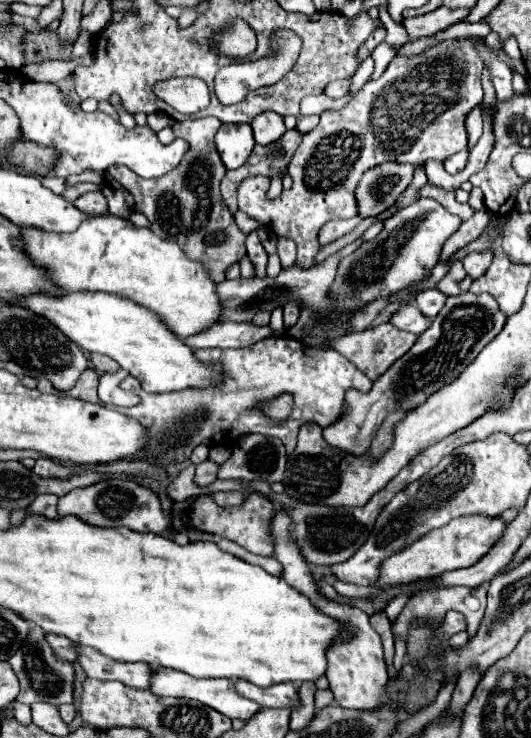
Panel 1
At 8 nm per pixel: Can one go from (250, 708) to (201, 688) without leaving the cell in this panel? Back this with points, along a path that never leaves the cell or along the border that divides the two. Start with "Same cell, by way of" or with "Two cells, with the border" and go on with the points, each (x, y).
Same cell, by way of (226, 705)

